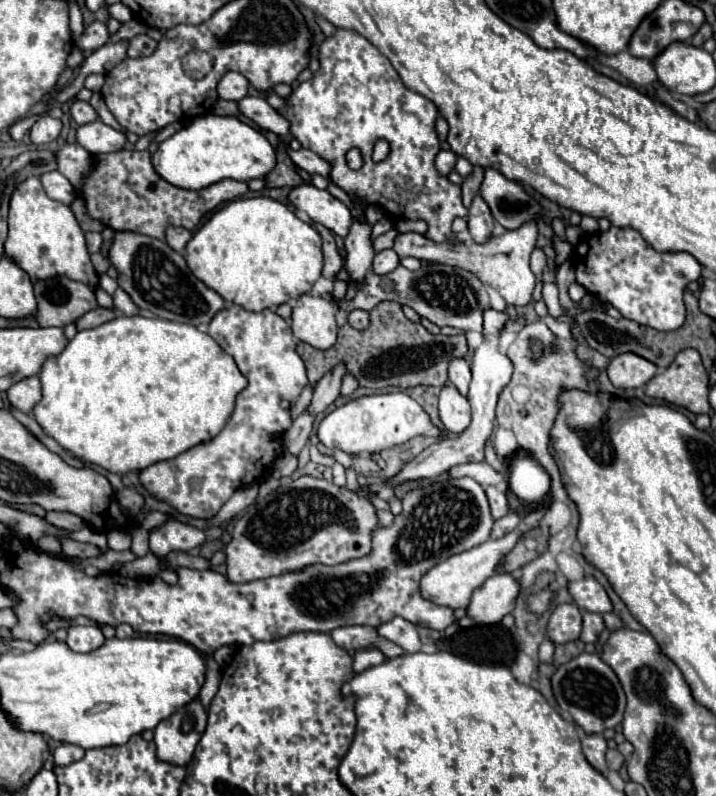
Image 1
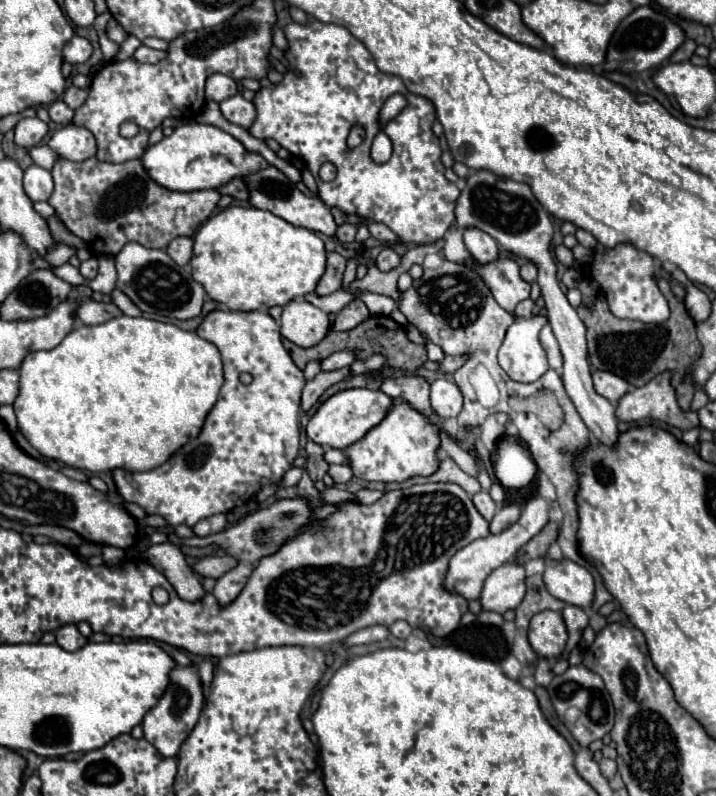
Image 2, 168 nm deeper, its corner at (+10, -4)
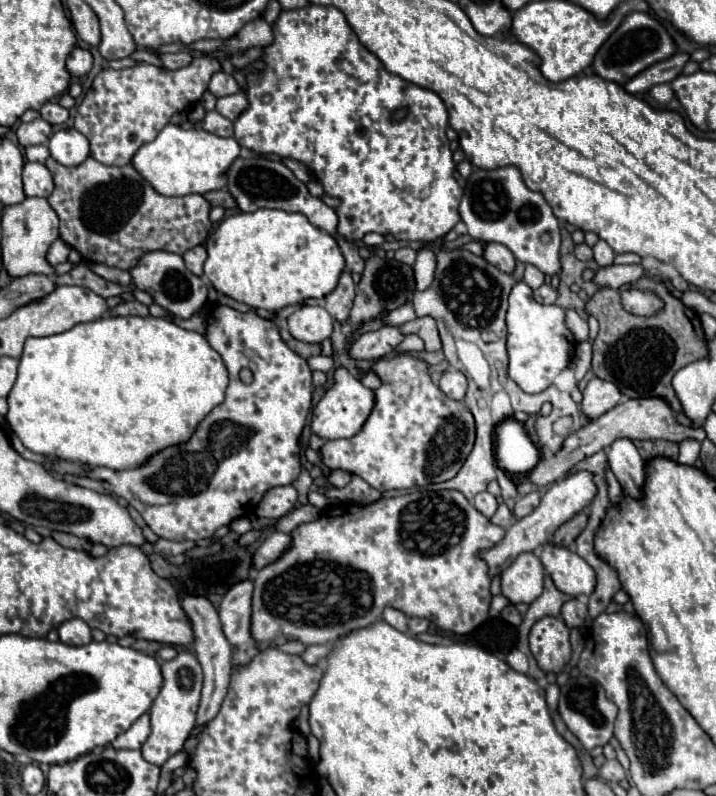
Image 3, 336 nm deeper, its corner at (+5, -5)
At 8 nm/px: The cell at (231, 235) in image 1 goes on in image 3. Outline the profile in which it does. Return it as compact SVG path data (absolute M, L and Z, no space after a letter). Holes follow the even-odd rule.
M261 208L253 214L239 212L219 222L219 226L209 234L207 242L207 260L203 266L205 280L221 294L243 302L251 308L281 310L289 304L297 304L309 298L323 298L329 294L339 280L339 274L345 268L343 254L331 234L313 226L303 214L293 214L285 210L267 210Z

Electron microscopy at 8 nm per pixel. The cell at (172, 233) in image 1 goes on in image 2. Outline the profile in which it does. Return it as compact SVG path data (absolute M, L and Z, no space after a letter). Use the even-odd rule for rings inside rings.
M176 237L170 245L168 245L168 255L176 261L176 263L180 263L180 265L186 265L186 263L190 263L190 259L192 259L192 239L190 237Z

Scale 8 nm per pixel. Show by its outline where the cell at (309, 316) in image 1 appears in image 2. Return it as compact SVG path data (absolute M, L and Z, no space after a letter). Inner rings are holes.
M294 299L284 305L280 331L288 341L300 347L312 347L320 343L330 331L330 319L312 303L304 299Z

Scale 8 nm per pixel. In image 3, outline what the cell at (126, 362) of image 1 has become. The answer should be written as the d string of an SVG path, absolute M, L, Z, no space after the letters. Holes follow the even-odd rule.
M109 316L109 318L99 318L99 320L93 320L93 322L77 324L69 332L63 332L63 334L57 334L57 336L29 338L25 342L25 350L23 350L23 356L19 360L19 376L17 376L17 382L15 382L13 390L7 396L7 402L9 402L7 422L9 422L11 430L21 438L25 448L29 448L31 452L45 454L49 458L79 462L79 464L85 464L89 468L107 466L107 468L113 468L113 470L129 470L129 468L139 468L139 466L147 464L147 460L153 454L157 454L157 452L161 452L169 446L177 446L177 444L183 444L185 440L189 440L191 434L197 430L199 422L215 406L219 406L223 402L227 382L229 382L227 380L227 366L225 366L223 358L209 346L209 342L203 334L183 330L183 328L179 328L177 324L173 324L165 318Z

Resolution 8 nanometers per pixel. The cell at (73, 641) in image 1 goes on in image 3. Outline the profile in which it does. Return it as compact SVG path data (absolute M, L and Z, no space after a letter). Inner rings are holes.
M67 620L65 624L59 626L59 638L63 644L73 644L73 646L85 646L91 642L91 630L83 620Z

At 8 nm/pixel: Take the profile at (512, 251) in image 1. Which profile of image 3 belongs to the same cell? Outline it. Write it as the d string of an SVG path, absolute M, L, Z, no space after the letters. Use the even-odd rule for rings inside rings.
M519 280L509 294L507 310L507 352L509 352L509 378L529 394L543 392L553 384L555 376L569 366L571 350L575 348L571 332L563 324L565 312L555 306L541 306L533 300L533 290Z

